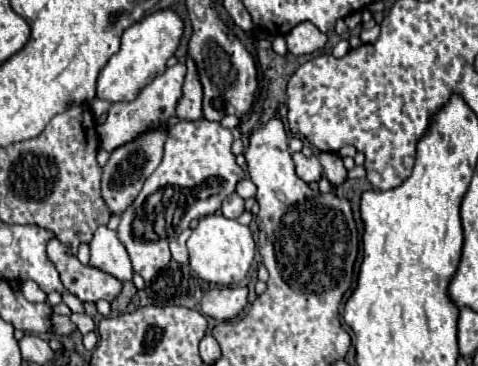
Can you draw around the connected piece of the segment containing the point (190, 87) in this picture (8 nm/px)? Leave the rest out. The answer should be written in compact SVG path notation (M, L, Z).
M187 59L187 77L185 77L185 85L183 85L183 95L177 103L177 117L189 119L189 121L201 119L203 117L201 99L203 99L203 91L201 91L201 83L197 79L195 63L191 59Z

